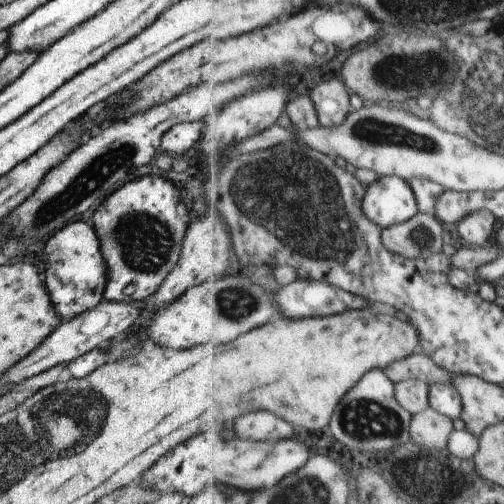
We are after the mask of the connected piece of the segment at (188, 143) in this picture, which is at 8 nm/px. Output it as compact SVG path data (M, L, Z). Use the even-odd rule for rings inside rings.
M204 121L178 123L170 127L161 138L160 152L167 152L172 157L188 156L194 150L202 134Z

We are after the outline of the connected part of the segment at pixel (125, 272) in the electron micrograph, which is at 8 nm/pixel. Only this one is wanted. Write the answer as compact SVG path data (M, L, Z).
M144 175L109 194L92 214L107 268L104 301L138 302L154 294L178 262L194 203L182 200L171 180Z

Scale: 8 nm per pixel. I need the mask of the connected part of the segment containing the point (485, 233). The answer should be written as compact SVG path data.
M490 209L474 211L458 224L461 244L478 248L486 247L486 242L496 230L496 224L498 224L498 217Z

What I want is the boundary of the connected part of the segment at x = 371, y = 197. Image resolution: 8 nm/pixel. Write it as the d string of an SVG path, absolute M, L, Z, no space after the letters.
M396 176L380 177L367 187L363 211L384 230L408 222L421 212L421 208L411 181Z

